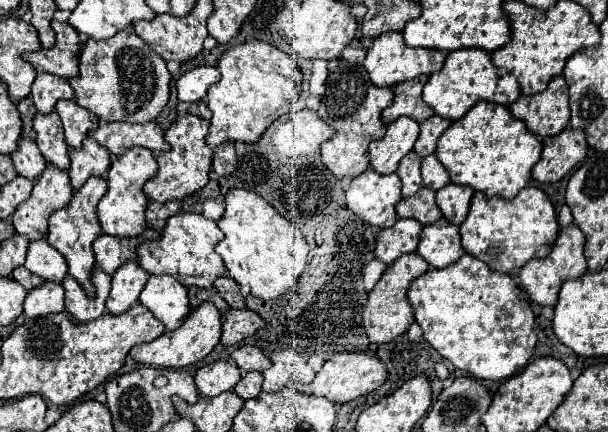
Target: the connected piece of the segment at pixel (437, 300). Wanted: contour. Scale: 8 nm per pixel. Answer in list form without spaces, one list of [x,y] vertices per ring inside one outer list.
[[[469,253],[449,267],[429,269],[417,277],[409,285],[407,299],[429,345],[477,379],[509,379],[527,365],[535,351],[535,317],[515,279],[489,269]]]

